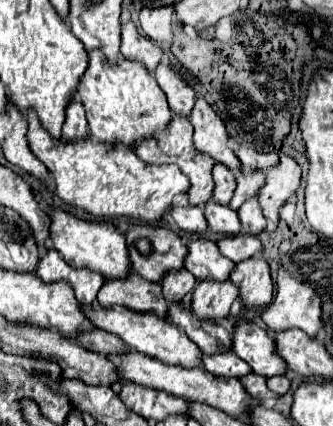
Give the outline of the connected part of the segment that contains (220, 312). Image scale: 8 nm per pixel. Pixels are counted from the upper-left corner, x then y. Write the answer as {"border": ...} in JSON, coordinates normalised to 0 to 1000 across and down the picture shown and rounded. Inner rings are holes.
{"border":[[[691,657],[595,662],[577,695],[577,732],[601,751],[655,756],[691,737],[691,723],[709,695],[715,695],[715,676]]]}

